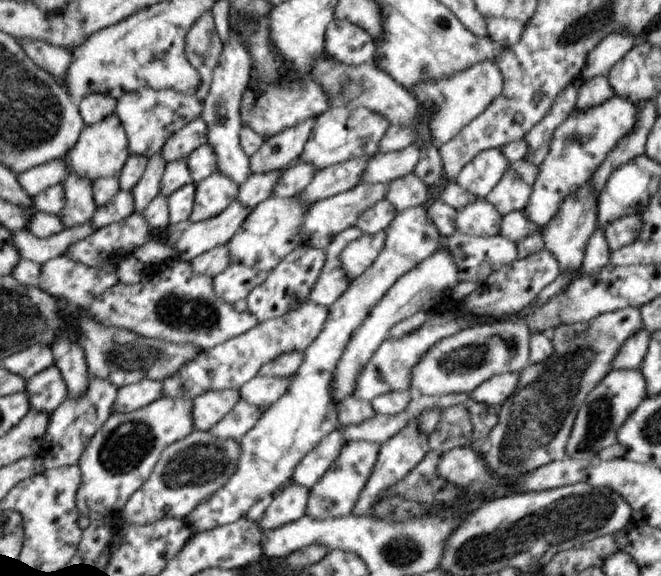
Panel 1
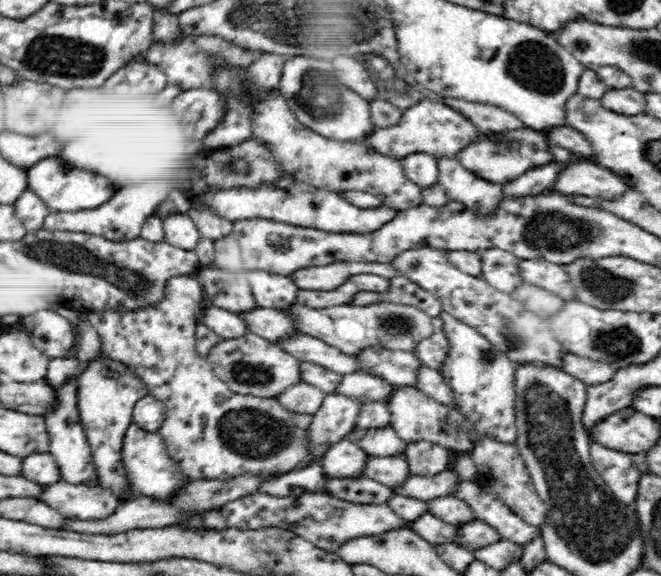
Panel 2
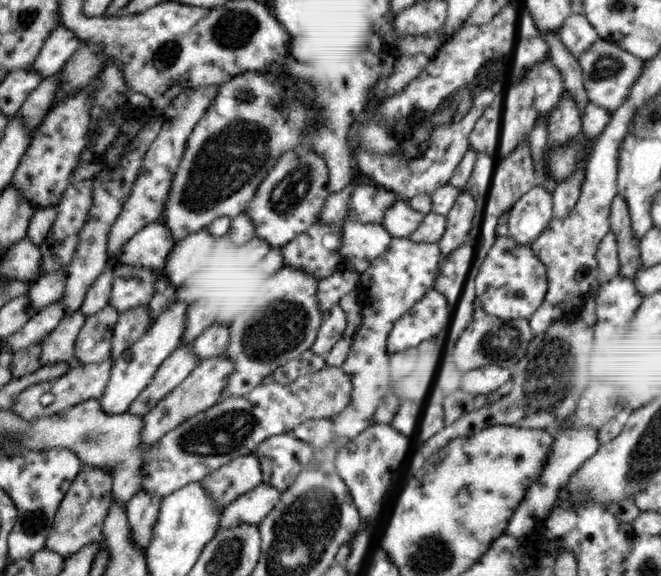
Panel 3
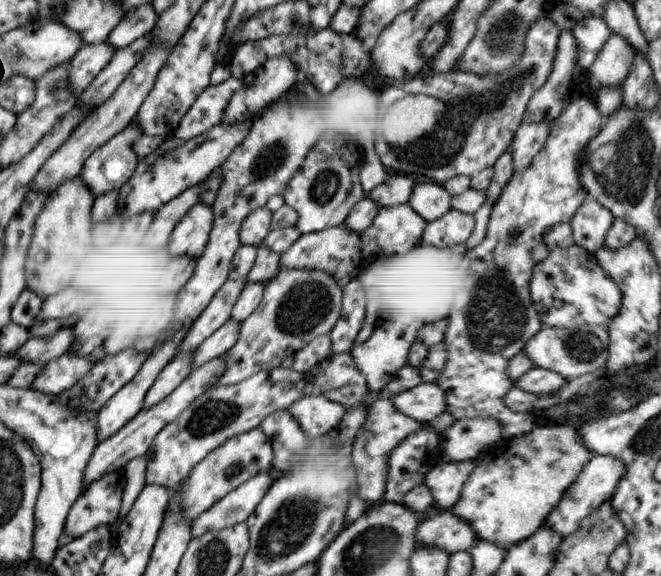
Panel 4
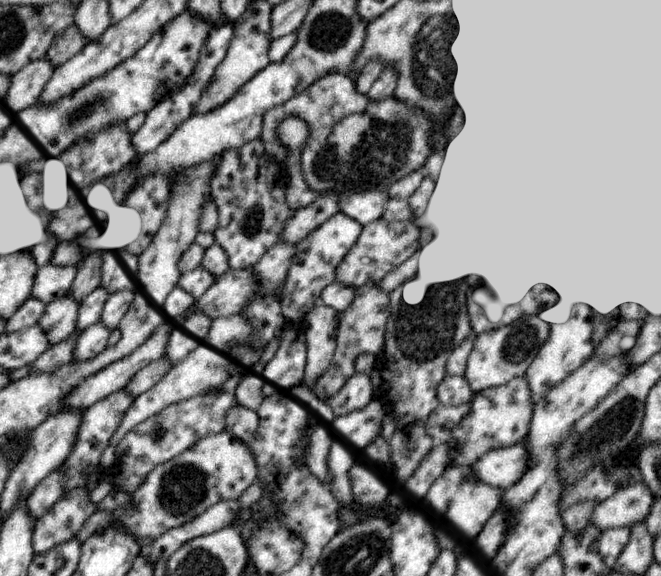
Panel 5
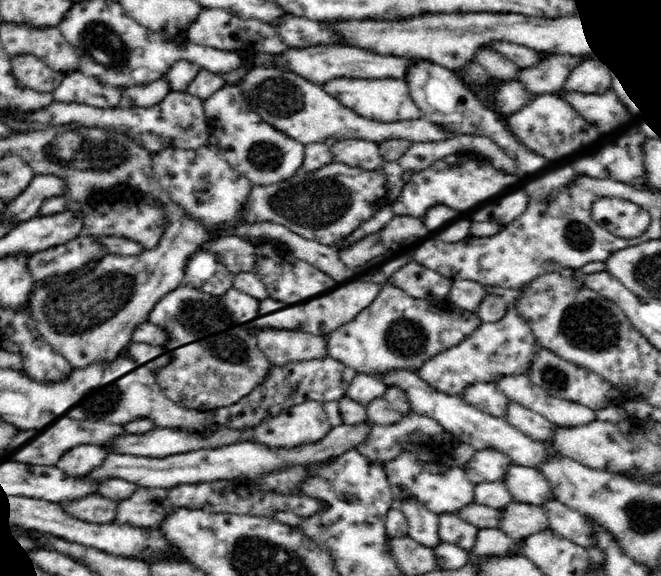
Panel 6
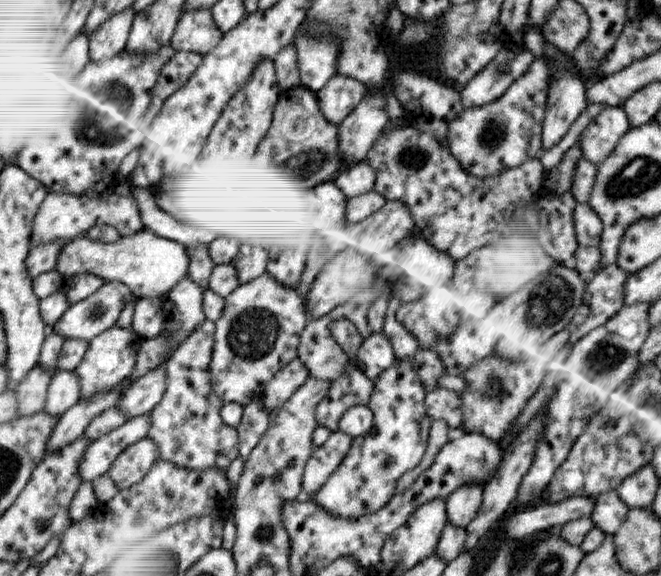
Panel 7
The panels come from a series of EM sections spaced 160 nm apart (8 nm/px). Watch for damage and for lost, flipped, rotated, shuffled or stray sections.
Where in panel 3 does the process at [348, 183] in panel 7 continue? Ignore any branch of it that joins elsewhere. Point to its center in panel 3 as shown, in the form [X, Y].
[401, 221]

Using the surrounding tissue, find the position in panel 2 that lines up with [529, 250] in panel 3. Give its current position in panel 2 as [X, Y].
[209, 95]

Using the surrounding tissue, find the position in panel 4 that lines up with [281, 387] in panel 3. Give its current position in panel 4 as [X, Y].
[302, 365]

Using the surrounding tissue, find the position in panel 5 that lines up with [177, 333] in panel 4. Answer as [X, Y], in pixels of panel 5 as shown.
[134, 342]

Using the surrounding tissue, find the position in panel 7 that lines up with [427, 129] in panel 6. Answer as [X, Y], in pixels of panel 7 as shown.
[455, 442]

